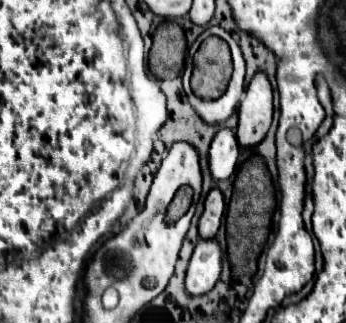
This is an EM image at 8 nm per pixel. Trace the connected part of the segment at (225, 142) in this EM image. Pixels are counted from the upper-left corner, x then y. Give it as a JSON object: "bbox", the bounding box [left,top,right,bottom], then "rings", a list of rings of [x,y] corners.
{"bbox":[210,128,238,180],"rings":[[[220,128],[210,146],[210,172],[214,180],[224,180],[234,174],[238,162],[238,140],[230,128]]]}

